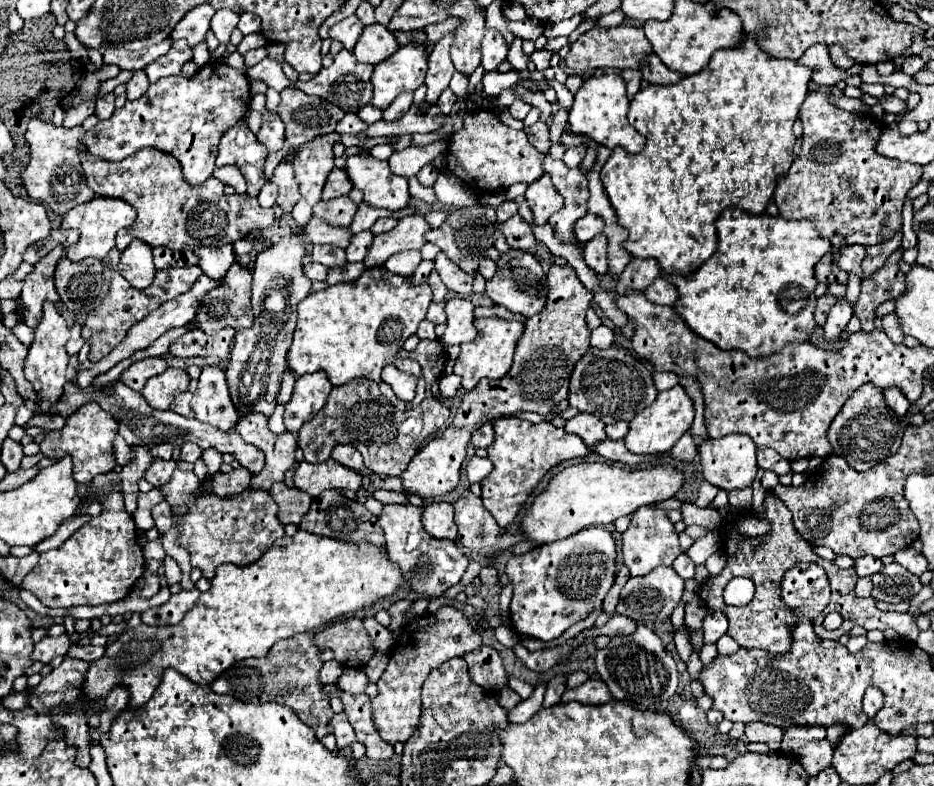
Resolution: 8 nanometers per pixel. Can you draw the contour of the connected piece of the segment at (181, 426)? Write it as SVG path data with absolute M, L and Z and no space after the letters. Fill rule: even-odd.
M115 384L113 386L115 392L111 396L105 396L101 394L99 390L93 390L95 392L95 402L101 404L103 410L107 410L119 424L119 434L127 440L127 444L139 444L139 446L147 446L151 448L153 444L159 444L159 442L171 442L175 446L181 446L185 442L195 442L197 446L201 446L203 450L205 448L215 448L219 450L221 454L225 452L231 452L235 454L235 458L241 462L241 466L249 468L249 472L259 472L263 468L263 452L259 448L255 448L253 444L247 444L241 440L239 432L235 428L231 428L229 432L221 432L209 424L203 424L199 420L189 420L189 418L183 418L171 410L155 410L155 408L149 408L149 404L145 402L145 398L139 394L139 392L133 392L133 388L125 386L125 384Z

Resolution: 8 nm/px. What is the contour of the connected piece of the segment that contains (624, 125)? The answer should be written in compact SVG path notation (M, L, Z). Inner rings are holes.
M603 74L595 78L587 78L579 92L575 94L575 102L569 110L569 124L573 134L587 134L597 144L607 148L623 146L627 152L641 152L645 148L645 136L641 136L627 122L629 98L625 94L625 82L619 74Z

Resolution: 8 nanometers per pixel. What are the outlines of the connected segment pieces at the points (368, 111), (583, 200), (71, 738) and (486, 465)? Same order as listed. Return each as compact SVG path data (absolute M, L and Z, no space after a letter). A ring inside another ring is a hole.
M367 104L367 108L365 110L359 110L357 112L357 116L363 120L363 122L367 122L367 124L371 124L371 122L375 122L375 120L379 120L381 116L383 116L383 110L373 110L371 108L371 104Z
M549 156L545 158L545 166L543 168L545 168L545 172L551 174L553 186L557 188L557 192L565 200L563 208L557 210L549 218L549 224L553 226L555 238L559 242L575 244L577 250L583 254L585 252L585 244L575 240L573 224L587 214L587 198L589 198L587 176L581 170L571 170L561 160L553 160Z
M65 656L61 666L53 668L49 676L41 680L37 688L27 688L31 694L31 708L37 710L37 714L47 714L63 732L65 732L65 742L71 746L77 746L77 766L89 766L91 756L89 756L89 728L93 720L93 706L95 700L89 700L83 692L85 684L85 672L89 670L89 664L77 658Z
M473 456L471 458L471 462L467 464L467 478L469 478L469 482L473 484L473 482L481 482L489 472L491 472L491 460L489 458L477 458L477 456Z

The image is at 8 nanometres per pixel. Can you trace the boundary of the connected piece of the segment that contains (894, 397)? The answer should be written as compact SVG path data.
M887 390L885 392L885 402L889 404L889 410L893 410L899 418L903 418L911 406L909 400L905 400L905 396L899 390Z

